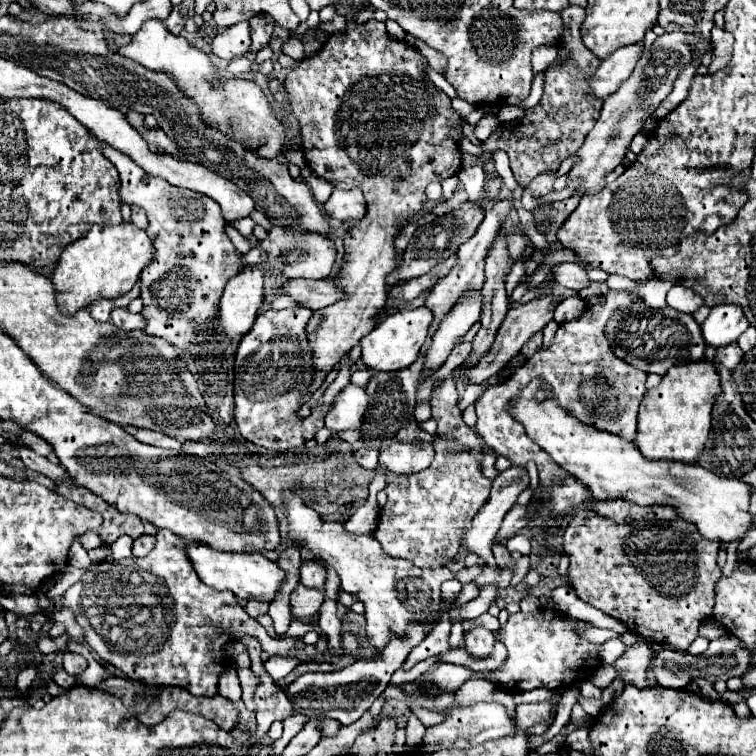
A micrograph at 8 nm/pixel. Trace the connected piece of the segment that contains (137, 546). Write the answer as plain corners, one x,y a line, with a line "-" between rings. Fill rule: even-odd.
139,536
135,542
133,542
133,556
147,556
151,550
153,550
153,544
155,544
155,538
153,536

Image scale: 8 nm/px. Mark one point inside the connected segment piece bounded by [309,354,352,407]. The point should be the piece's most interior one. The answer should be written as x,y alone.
343,378

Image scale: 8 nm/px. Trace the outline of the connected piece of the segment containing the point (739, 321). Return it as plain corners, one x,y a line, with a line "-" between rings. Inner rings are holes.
727,304
727,306
713,306
707,320
701,324
701,330
705,342
711,344
713,348
719,348
737,340
747,330
747,326
749,322
743,310
739,310
739,306
735,304

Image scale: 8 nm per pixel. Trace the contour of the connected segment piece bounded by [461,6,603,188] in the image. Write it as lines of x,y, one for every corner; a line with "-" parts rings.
567,6
561,12
563,24
567,34
563,36
563,46
559,46
559,58
561,64
553,64
545,70
545,82
543,82
543,98
537,106
525,110
525,116
511,122
501,122
499,128
491,134
491,138
477,148
463,138
461,150
467,154
483,154
493,150
505,150
511,160
511,170
515,174
515,180
525,188
535,176
545,172
557,172
559,164
573,156
579,146
583,144
583,138
593,128
593,124
599,118
599,110
603,106
601,98
595,98
595,94
587,94
587,78
595,72
595,66
601,62
595,54
591,54
579,34
579,26
585,18
585,10
579,6

